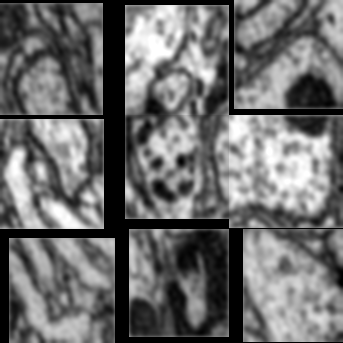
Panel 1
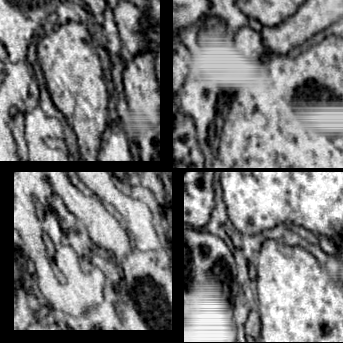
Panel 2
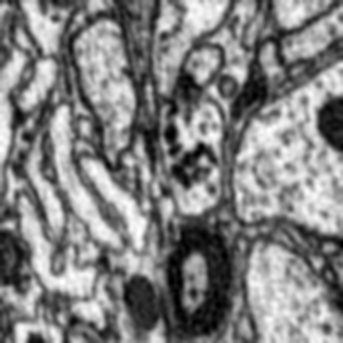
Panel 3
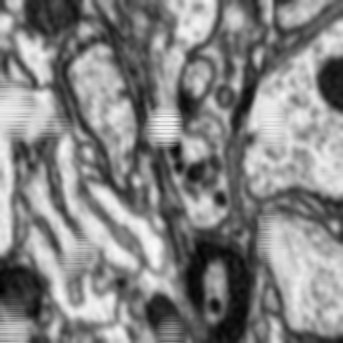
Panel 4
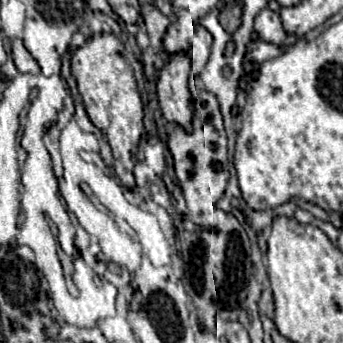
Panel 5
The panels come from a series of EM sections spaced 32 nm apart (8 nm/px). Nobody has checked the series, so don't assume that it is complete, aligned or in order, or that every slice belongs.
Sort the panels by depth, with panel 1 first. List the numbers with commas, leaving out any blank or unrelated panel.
1, 3, 4, 5, 2

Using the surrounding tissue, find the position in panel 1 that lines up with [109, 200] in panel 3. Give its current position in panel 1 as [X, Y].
[94, 244]

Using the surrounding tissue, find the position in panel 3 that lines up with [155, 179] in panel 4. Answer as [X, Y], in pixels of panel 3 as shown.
[148, 162]

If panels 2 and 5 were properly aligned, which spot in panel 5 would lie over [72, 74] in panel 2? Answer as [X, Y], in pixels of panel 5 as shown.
[107, 88]

